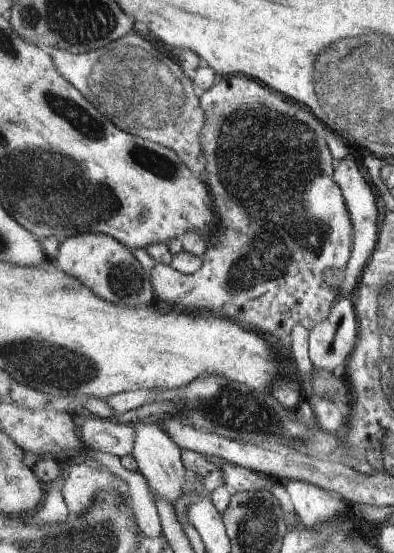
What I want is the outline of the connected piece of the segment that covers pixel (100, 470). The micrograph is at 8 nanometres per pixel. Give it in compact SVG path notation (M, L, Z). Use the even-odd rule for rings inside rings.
M65 459L61 494L70 513L83 514L92 507L95 495L99 491L111 489L129 500L129 486L121 477L111 473L95 459L77 463L74 459Z

